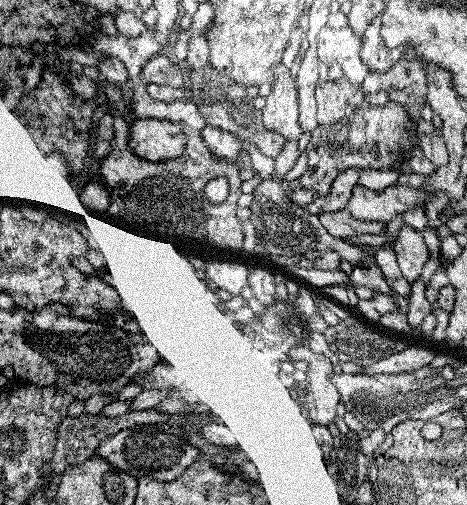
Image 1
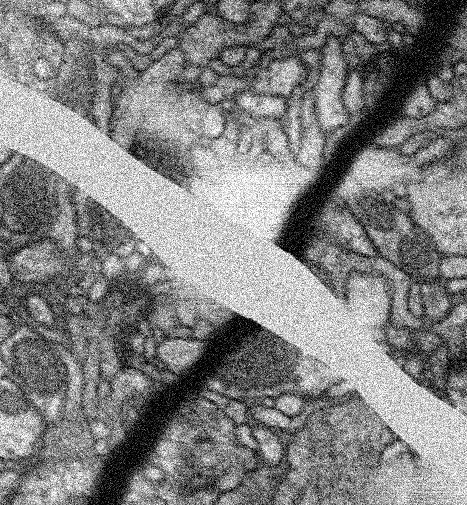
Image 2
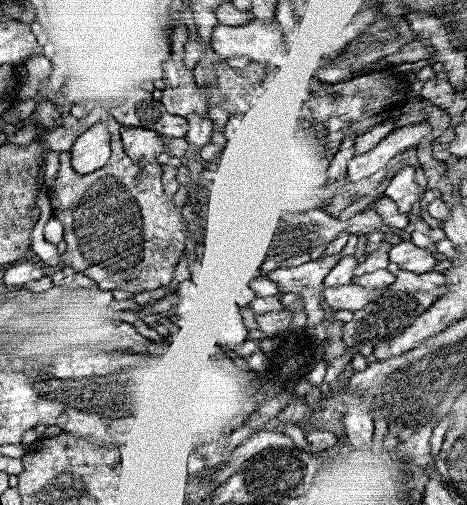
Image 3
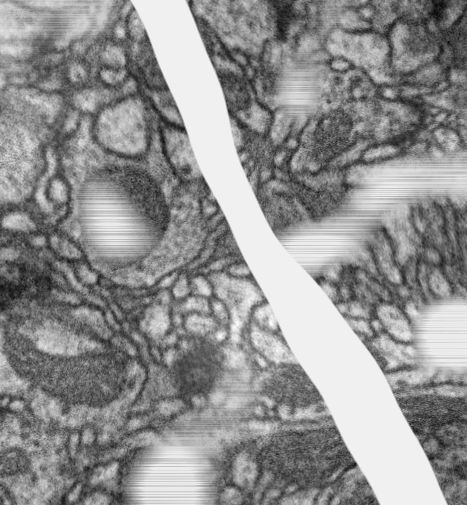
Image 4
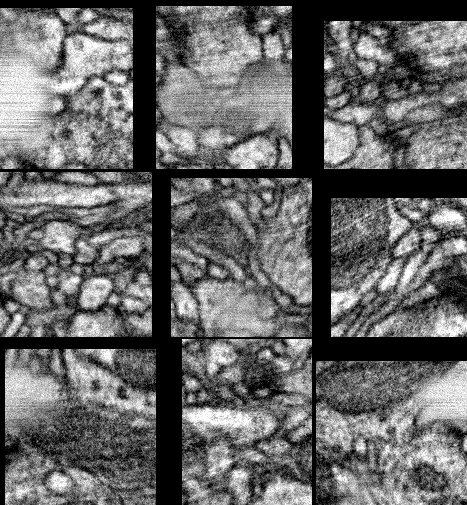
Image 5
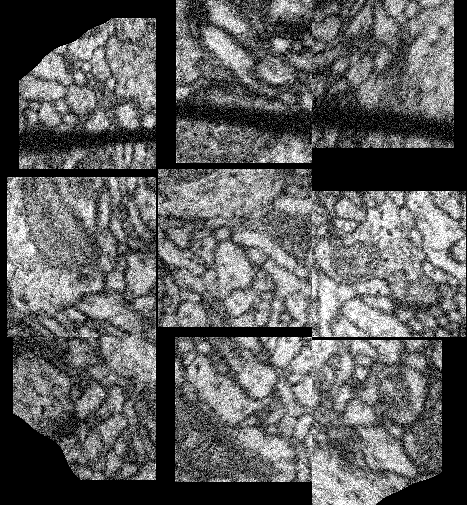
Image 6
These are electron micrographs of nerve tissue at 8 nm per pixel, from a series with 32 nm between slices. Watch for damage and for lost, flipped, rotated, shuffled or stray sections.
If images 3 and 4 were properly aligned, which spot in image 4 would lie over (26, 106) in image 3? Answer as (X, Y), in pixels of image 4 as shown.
(55, 56)

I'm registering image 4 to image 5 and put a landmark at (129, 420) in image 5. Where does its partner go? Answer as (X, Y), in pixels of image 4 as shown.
(309, 427)

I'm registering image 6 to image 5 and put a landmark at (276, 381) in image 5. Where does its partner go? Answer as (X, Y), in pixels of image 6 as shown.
(136, 321)

